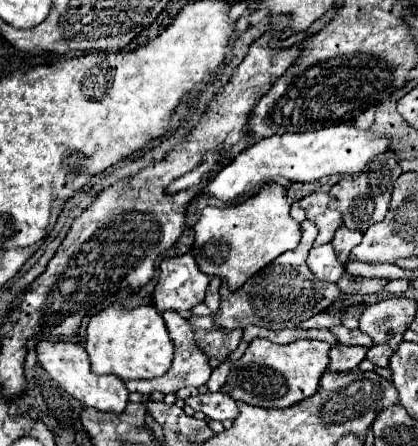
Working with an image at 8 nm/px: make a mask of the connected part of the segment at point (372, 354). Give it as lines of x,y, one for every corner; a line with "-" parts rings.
383,343
383,345
373,345
373,347
369,349
369,353
367,353
367,359
371,359
377,367
387,367
391,353
393,353
393,349
391,349
387,343

